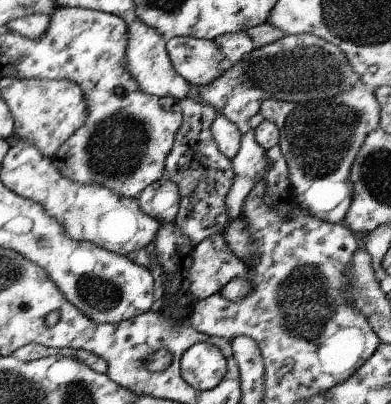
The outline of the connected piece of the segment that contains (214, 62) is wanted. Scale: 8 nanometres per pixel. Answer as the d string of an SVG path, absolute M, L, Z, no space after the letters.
M174 37L165 42L165 51L174 72L191 88L208 85L224 73L218 70L222 55L212 40Z

